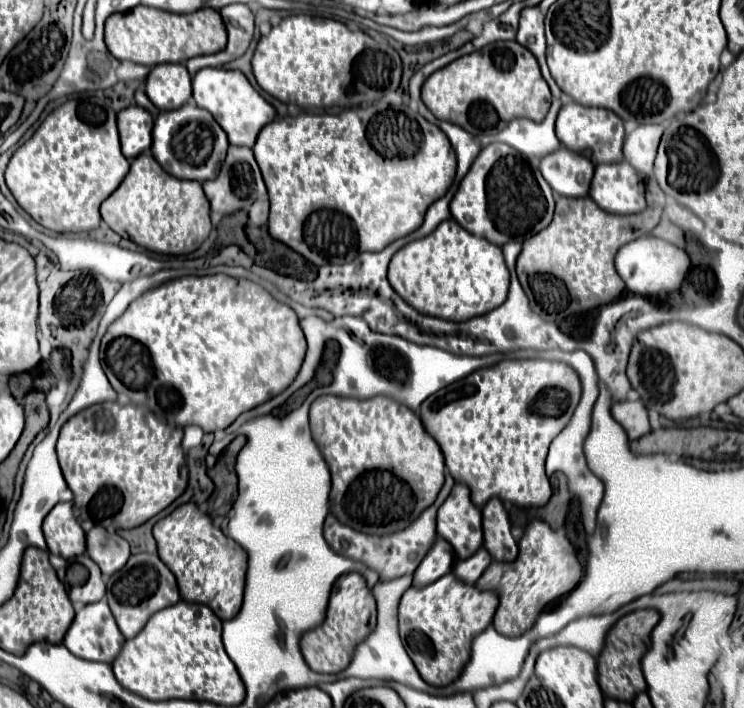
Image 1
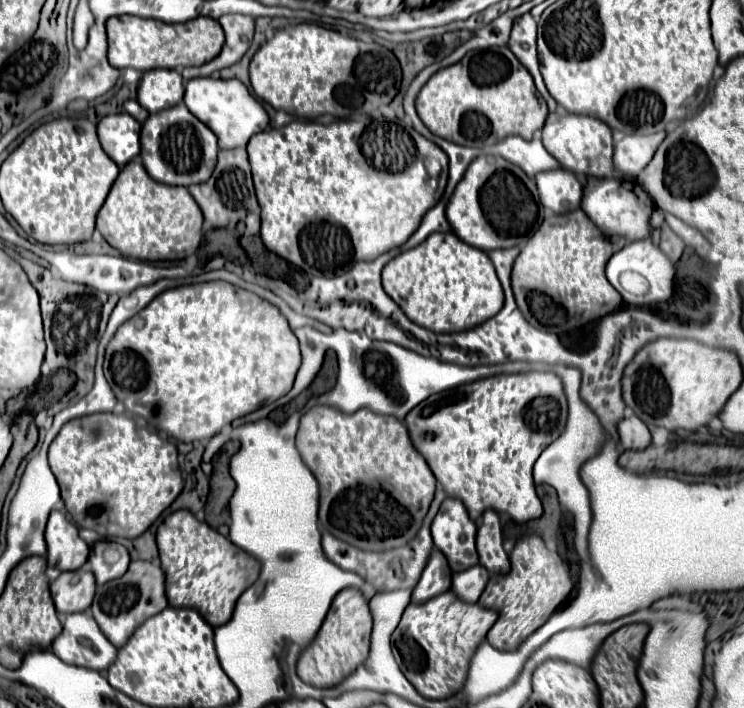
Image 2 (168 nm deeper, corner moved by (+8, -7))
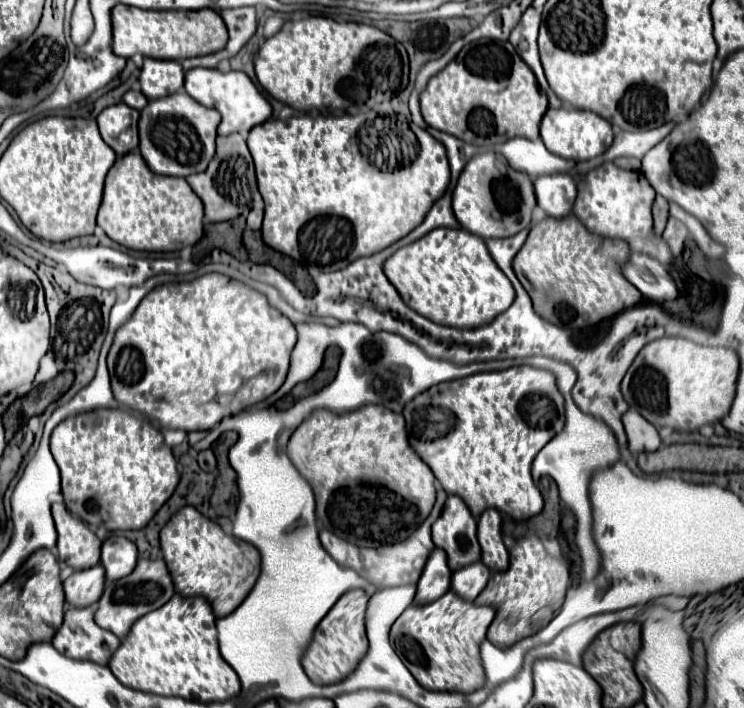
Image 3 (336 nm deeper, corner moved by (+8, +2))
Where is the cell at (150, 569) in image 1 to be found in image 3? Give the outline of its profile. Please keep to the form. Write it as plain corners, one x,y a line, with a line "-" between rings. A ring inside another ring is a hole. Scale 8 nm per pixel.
139,559
137,567
131,575
105,585
105,591
97,603
95,623
103,629
111,629
111,633
115,633
119,639
123,639
129,633
131,625
139,617
143,617
145,613
151,613
157,607
165,605
169,601
169,597
173,597
173,595
175,595
175,587
173,587
173,581
171,581
171,575
169,575
165,561
161,561
161,559
155,559
155,561

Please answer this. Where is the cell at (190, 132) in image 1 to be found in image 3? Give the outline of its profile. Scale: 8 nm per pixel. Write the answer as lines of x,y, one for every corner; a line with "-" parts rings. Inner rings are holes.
181,89
169,97
153,99
139,117
139,149
149,169
159,175
187,177
207,169
215,155
215,137
221,117
215,109
199,105

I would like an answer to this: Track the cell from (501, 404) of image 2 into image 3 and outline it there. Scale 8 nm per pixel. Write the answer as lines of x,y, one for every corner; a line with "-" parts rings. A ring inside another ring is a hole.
521,365
505,371
475,373
463,379
439,383
411,399
403,409
403,417
407,421
409,443
415,453
431,467
445,493
459,495
467,503
475,519
479,519
483,509
489,507
503,511
517,521
525,521
541,513
543,497
533,483
531,463
565,425
563,395
555,385
553,373

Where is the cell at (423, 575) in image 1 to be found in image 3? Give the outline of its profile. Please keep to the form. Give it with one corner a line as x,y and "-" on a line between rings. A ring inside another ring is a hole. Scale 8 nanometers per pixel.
435,549
417,583
417,595
415,595
413,603
415,605
433,603
443,593
447,593
449,587
451,587
451,571
447,567
447,557
445,557
443,549

